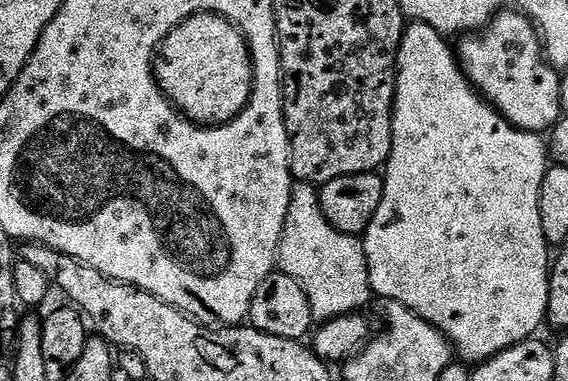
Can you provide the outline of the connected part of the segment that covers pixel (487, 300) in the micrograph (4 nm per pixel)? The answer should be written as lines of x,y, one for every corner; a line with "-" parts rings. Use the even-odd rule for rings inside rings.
409,21
404,27
404,35
402,36
402,44
398,48
398,56
396,57
396,99
392,105
392,151
388,157
386,165
382,170
382,177
384,179
384,195
382,196
382,204
378,204
378,212
374,212
374,220
368,225
367,230
362,235
364,243
364,251
368,257
368,271
370,272
370,284
372,285
373,295
377,299
389,298
390,300
398,300
402,304
406,304
406,308
410,308
418,316
422,316
433,326
438,328
446,335
448,341
452,343
455,353
459,355
465,363
479,364
487,362
497,354
499,350
510,348
519,342
526,342
529,338
537,333
536,329
541,325
545,325
548,316
548,275
550,273
550,247
546,236
542,232
542,216
538,212
538,196
542,188
542,180
546,176
548,167
550,165
550,150
546,145
545,139
538,134
531,134
528,130
519,130
517,126
512,126
503,118
498,111
492,106
489,106
471,82
464,75
463,70
460,69
460,63
457,55
448,47
449,39
438,33
434,28
430,28
430,24
422,24
421,22

